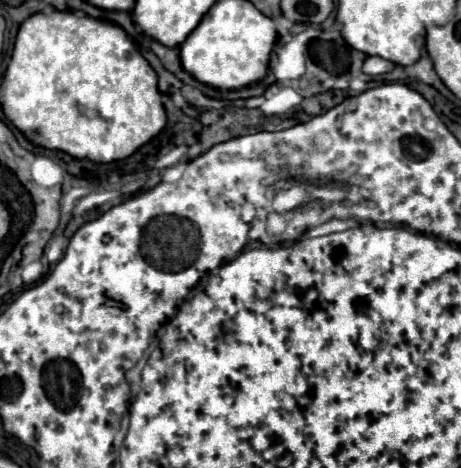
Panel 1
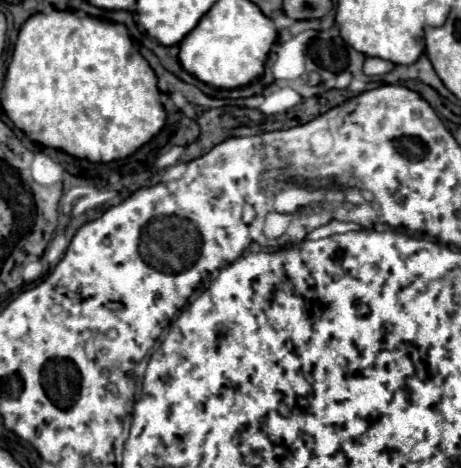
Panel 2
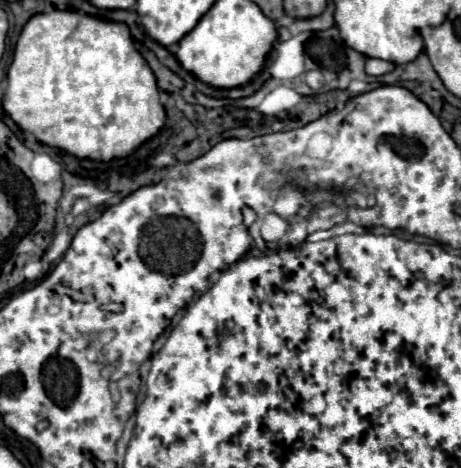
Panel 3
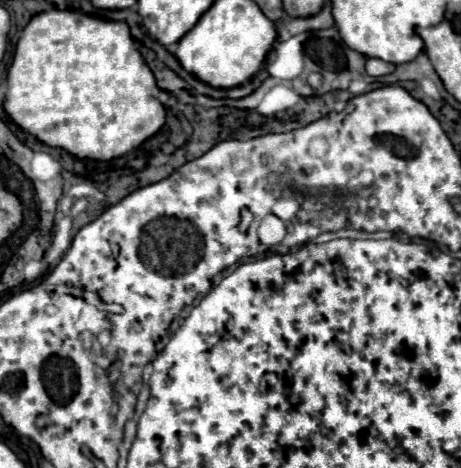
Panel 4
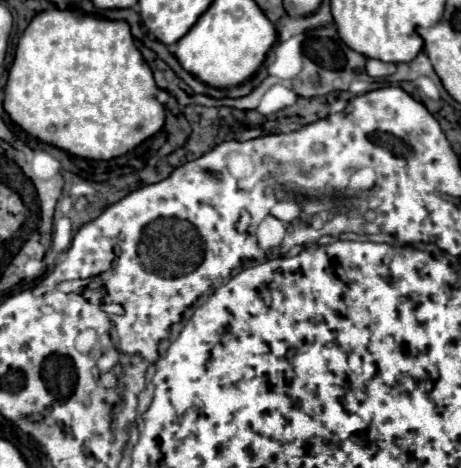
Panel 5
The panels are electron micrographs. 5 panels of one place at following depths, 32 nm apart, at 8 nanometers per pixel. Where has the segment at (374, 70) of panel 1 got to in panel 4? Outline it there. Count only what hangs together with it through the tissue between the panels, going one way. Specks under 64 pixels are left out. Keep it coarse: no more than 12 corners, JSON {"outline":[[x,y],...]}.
{"outline":[[376,58],[366,60],[370,76],[384,76],[394,72],[394,64]]}

